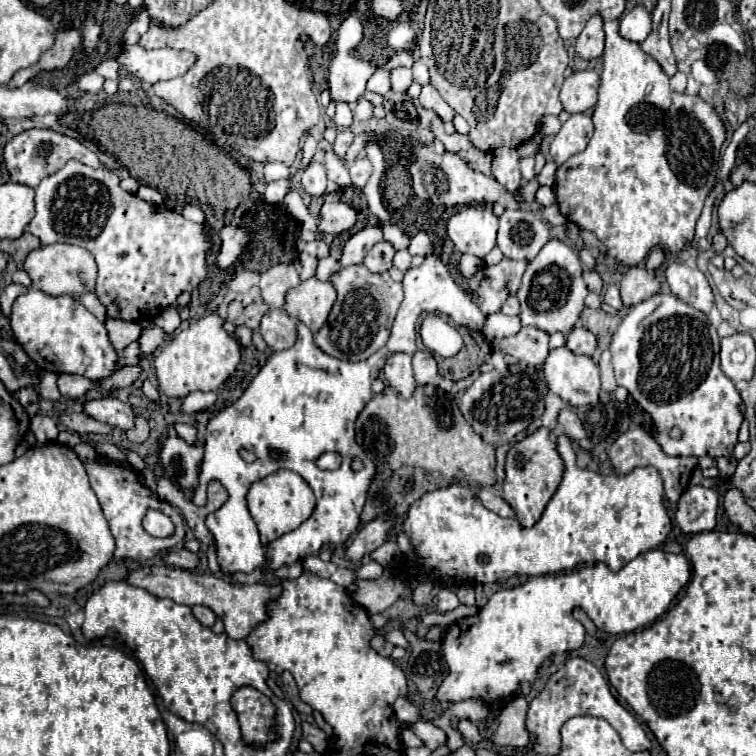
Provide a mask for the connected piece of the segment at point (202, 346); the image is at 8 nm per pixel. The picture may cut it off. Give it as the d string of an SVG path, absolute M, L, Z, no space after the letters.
M210 314L180 330L174 340L156 356L154 368L158 374L160 390L170 398L184 398L196 390L218 390L218 386L234 374L240 360L242 358L238 340L222 328L222 320L218 318L218 314Z

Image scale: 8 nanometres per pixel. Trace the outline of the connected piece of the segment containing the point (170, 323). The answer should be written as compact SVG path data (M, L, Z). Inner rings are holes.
M164 308L162 314L156 318L156 324L166 332L166 334L172 334L180 328L182 320L180 320L180 314L176 308Z

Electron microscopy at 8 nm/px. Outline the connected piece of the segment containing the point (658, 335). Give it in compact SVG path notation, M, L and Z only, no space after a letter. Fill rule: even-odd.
M656 294L654 298L646 300L646 302L640 302L636 306L632 306L626 314L626 318L622 320L622 324L618 326L618 330L614 332L612 336L612 342L610 342L610 352L612 352L612 364L614 364L614 372L616 372L616 382L618 386L624 386L630 396L652 416L654 420L654 426L656 426L656 440L658 444L662 446L662 450L670 456L732 456L732 450L734 446L738 444L738 428L742 424L742 416L738 412L738 404L742 402L738 390L734 388L732 380L720 370L720 338L716 334L716 328L712 326L712 322L708 320L706 314L702 314L700 310L688 306L686 302L678 300L674 294ZM678 426L682 430L682 438L680 440L672 440L670 438L670 430Z

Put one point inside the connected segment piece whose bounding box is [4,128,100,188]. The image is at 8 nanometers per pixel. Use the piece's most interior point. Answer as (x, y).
(31, 156)

